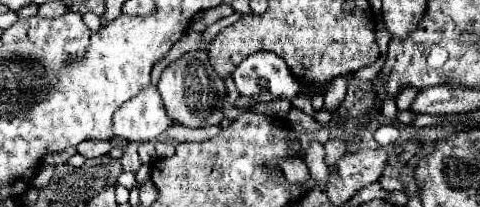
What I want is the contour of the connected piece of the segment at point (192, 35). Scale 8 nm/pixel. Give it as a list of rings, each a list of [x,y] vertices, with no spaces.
[[[189,30],[189,32],[185,32],[185,36],[171,48],[171,52],[153,68],[153,86],[157,86],[157,82],[159,82],[159,76],[161,76],[161,70],[165,68],[165,66],[169,66],[175,58],[179,58],[179,56],[183,56],[185,52],[191,52],[191,50],[199,50],[199,48],[203,48],[203,34],[201,32],[195,32],[195,30]]]

